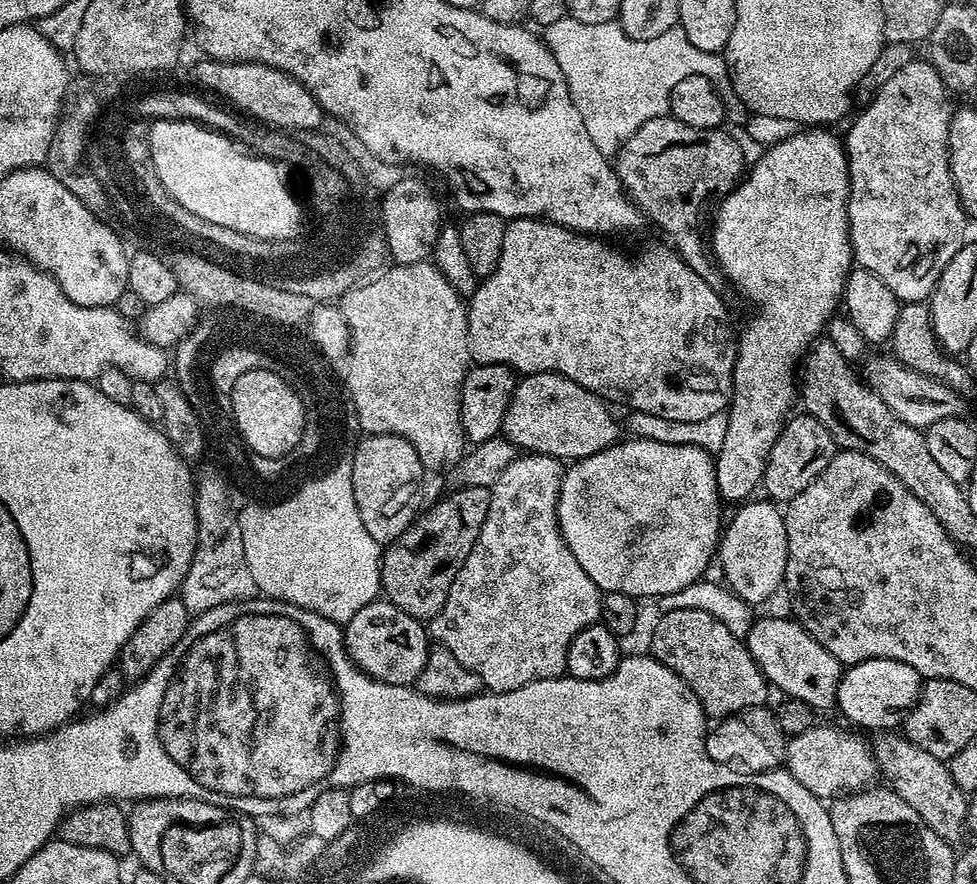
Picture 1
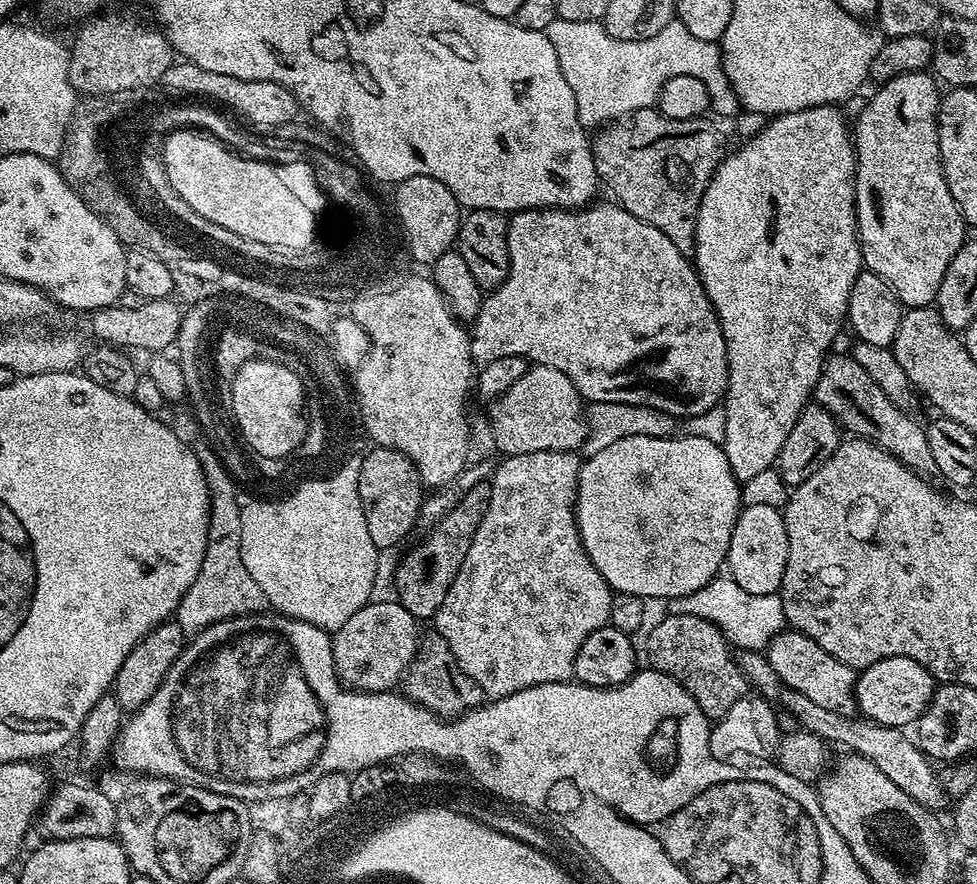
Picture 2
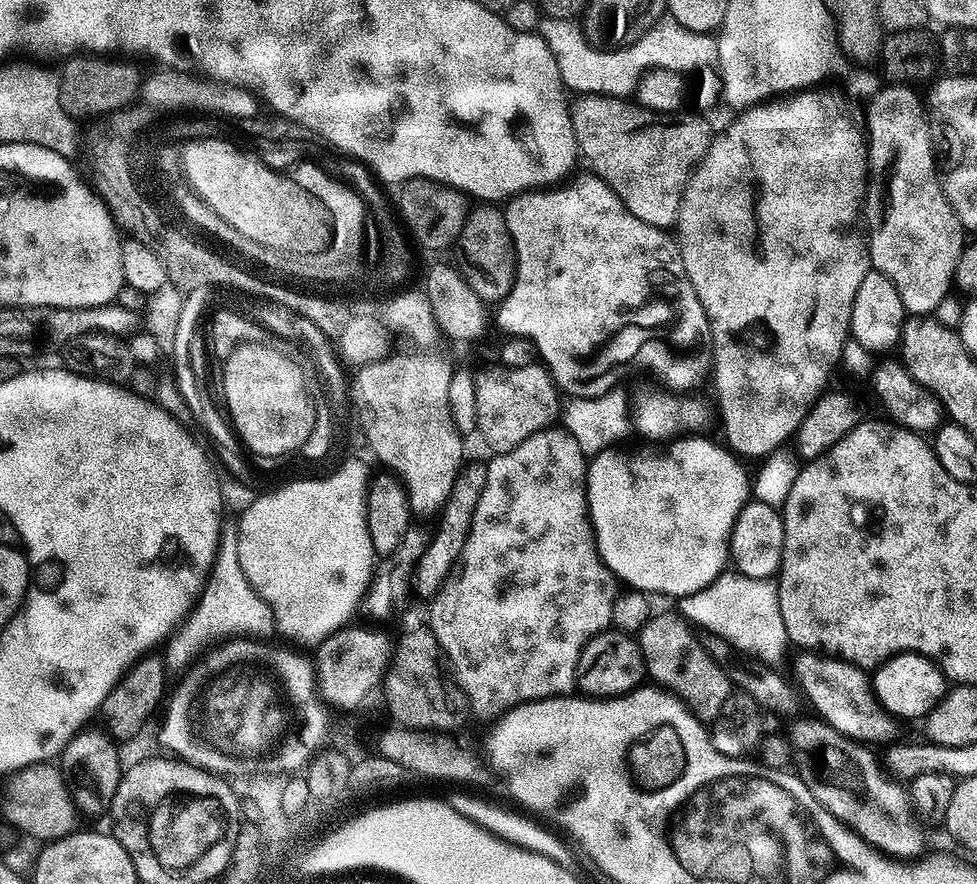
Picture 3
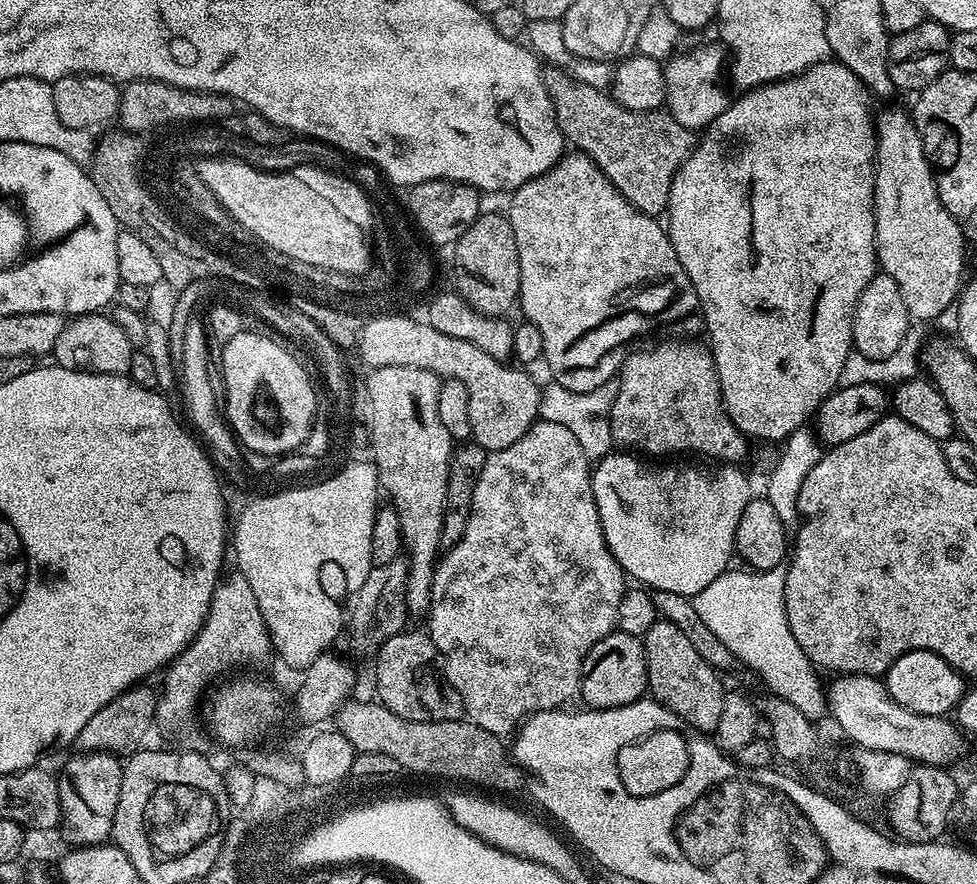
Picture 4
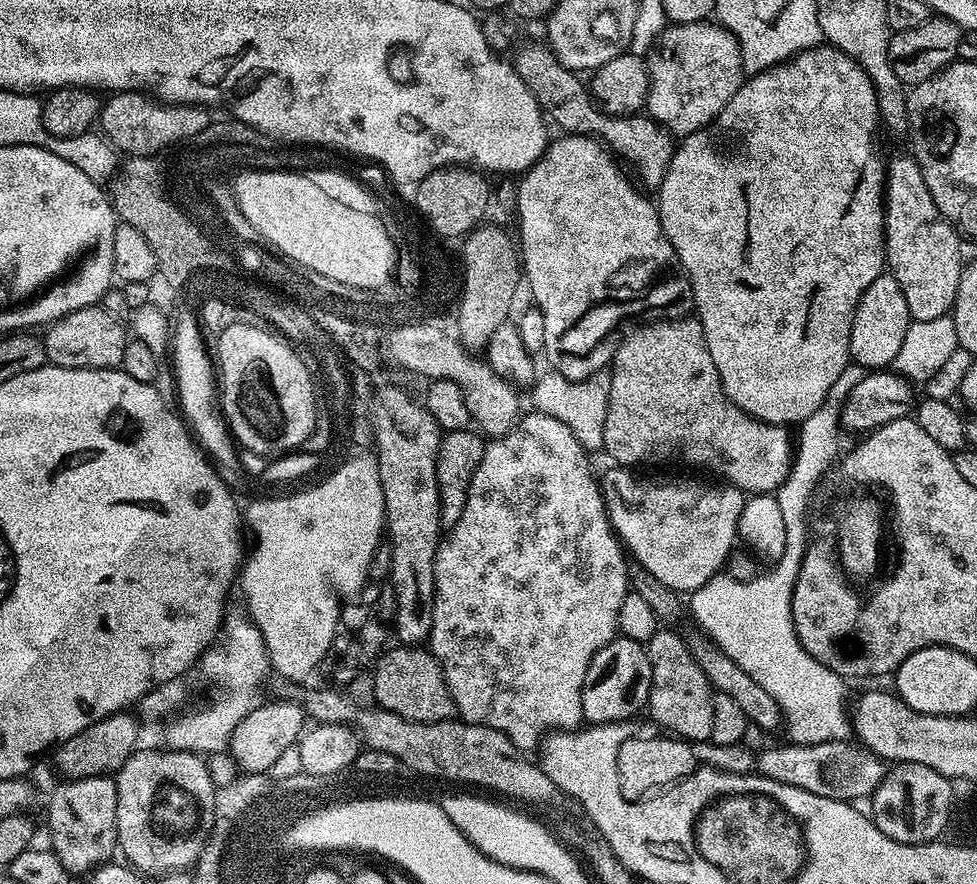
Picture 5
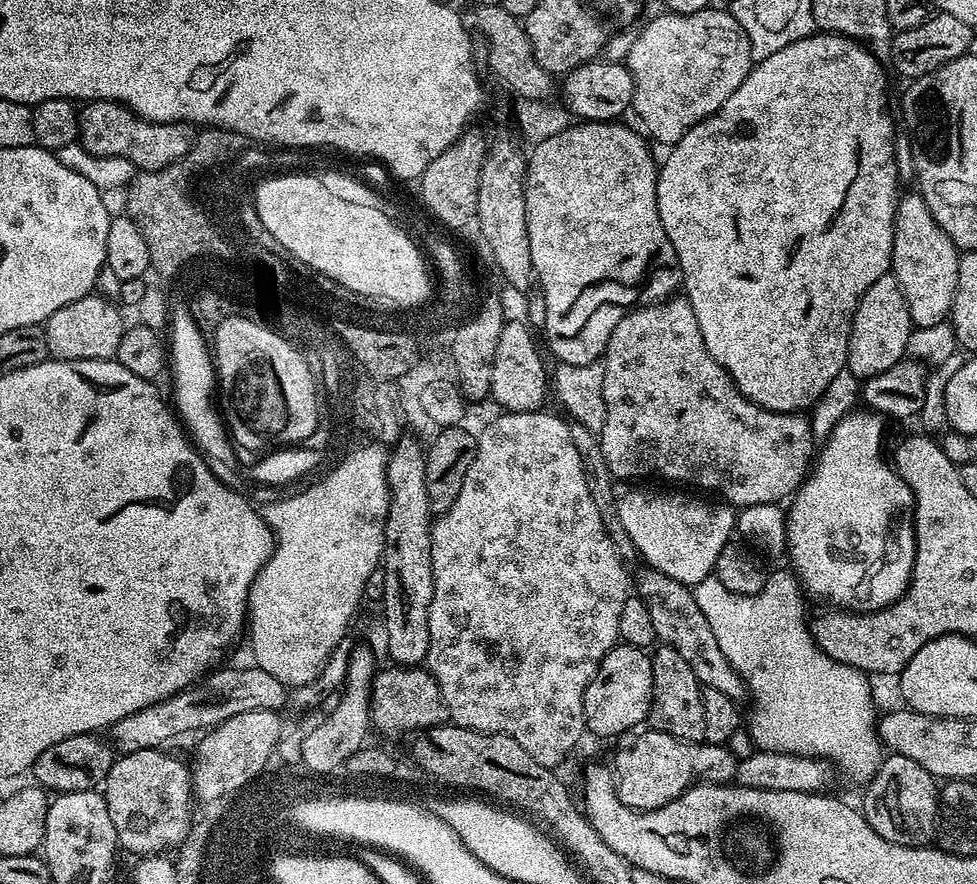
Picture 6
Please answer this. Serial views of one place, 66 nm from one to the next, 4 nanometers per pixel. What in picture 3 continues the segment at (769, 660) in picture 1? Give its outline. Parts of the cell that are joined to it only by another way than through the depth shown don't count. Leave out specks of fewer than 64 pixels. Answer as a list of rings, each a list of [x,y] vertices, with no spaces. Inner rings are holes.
[[[800,650],[795,654],[797,656],[792,660],[791,679],[802,693],[803,699],[812,703],[812,708],[816,711],[813,713],[819,719],[848,739],[867,742],[872,746],[876,746],[879,740],[895,738],[898,721],[876,701],[869,673],[865,669],[811,650]]]

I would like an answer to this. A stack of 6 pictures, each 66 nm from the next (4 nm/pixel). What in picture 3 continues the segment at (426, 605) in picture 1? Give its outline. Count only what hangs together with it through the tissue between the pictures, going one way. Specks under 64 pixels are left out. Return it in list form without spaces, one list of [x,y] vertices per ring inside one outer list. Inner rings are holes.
[[[483,463],[472,464],[461,468],[458,478],[454,482],[454,486],[450,490],[448,500],[445,501],[442,511],[439,513],[438,521],[440,525],[437,526],[436,532],[431,533],[428,548],[422,554],[422,558],[418,558],[416,568],[412,571],[412,587],[411,591],[416,592],[425,598],[431,598],[436,595],[436,591],[444,585],[446,578],[450,574],[450,570],[455,566],[456,560],[462,554],[462,546],[466,546],[466,538],[470,534],[470,522],[474,518],[474,508],[478,506],[478,498],[482,498],[482,488],[486,486],[486,467]]]

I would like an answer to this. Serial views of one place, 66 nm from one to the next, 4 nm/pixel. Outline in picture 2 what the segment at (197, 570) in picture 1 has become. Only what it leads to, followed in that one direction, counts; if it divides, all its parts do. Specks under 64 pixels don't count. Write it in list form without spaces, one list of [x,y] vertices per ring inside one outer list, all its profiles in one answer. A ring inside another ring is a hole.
[[[165,406],[157,412],[160,421],[167,425],[178,440],[187,445],[202,466],[203,476],[206,478],[207,490],[211,494],[211,510],[209,512],[207,546],[203,554],[202,567],[198,578],[191,583],[190,589],[183,595],[182,602],[176,607],[174,613],[175,623],[182,626],[186,636],[193,636],[208,628],[216,621],[229,620],[235,616],[250,616],[263,612],[269,607],[266,594],[262,594],[262,586],[250,578],[250,574],[235,566],[224,568],[224,528],[234,530],[242,523],[242,514],[231,497],[230,485],[226,482],[225,475],[215,457],[209,455],[212,444],[206,439],[206,432],[192,422],[194,416],[191,411],[178,412],[174,406]]]

